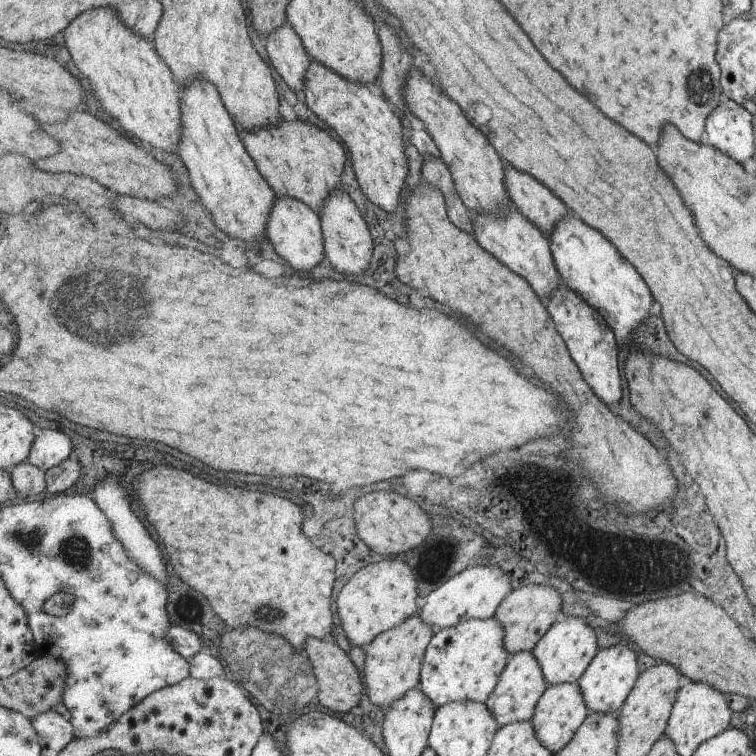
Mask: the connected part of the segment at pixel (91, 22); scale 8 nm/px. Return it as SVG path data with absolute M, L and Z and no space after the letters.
M101 7L99 10L81 14L64 30L64 38L73 62L83 72L83 76L87 76L91 82L89 90L95 90L95 98L99 98L101 106L115 120L121 122L123 132L133 140L143 143L142 146L151 152L158 153L160 158L172 150L179 154L178 147L183 139L181 110L183 88L177 82L170 66L159 56L153 39L145 38L139 32L135 32L129 24L125 24L119 12L109 7Z

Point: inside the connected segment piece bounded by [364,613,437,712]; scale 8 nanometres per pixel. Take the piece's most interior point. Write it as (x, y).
(394, 661)

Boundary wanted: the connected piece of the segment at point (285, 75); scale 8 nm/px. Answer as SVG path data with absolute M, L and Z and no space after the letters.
M289 22L273 30L265 45L271 65L283 81L298 95L305 84L305 72L313 59Z

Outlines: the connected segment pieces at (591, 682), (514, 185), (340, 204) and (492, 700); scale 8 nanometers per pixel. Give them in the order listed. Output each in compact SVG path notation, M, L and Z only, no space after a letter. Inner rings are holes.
M617 644L608 649L600 649L588 671L580 678L581 694L592 713L611 714L618 712L625 704L637 682L637 651L626 644Z
M506 164L505 186L517 209L548 236L555 224L572 214L568 206L537 178Z
M337 188L325 200L319 215L325 237L326 265L333 266L343 274L363 274L371 266L375 238L353 198L341 188Z
M533 651L517 652L511 656L503 674L501 674L499 684L487 699L486 704L493 712L493 716L497 718L500 727L529 721L535 716L537 704L549 686L549 682L545 680L545 672L543 672L541 664L537 662Z

